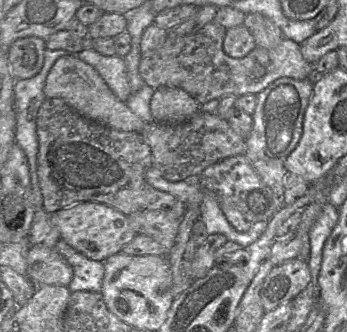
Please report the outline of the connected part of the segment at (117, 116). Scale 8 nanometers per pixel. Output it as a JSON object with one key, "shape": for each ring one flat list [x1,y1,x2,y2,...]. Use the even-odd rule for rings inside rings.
{"shape":[[72,54,55,61,46,77,43,91,46,99,61,99,83,117,115,130,141,133,147,124,115,96,91,65]]}

